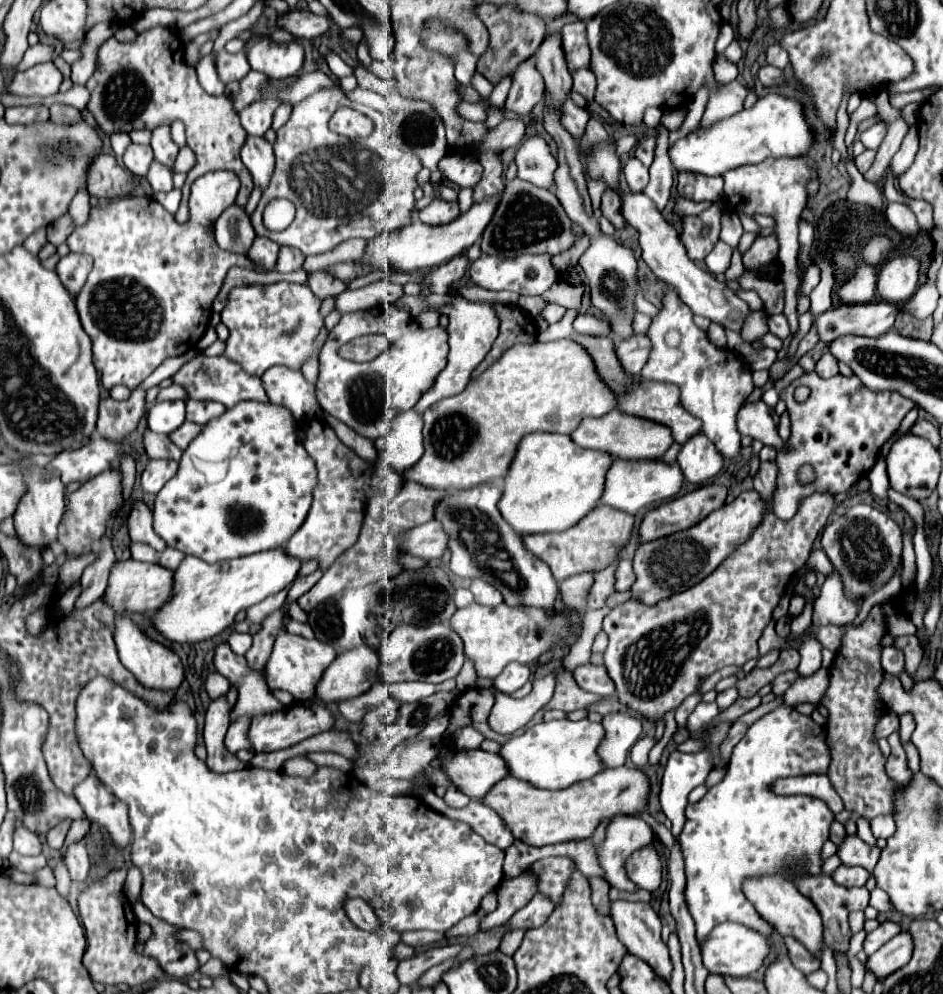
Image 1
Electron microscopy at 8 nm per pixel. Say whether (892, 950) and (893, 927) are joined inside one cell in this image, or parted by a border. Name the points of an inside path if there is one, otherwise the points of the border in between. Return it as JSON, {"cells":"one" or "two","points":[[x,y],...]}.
{"cells":"two","points":[[869,956],[883,947],[895,935],[898,935],[901,930]]}

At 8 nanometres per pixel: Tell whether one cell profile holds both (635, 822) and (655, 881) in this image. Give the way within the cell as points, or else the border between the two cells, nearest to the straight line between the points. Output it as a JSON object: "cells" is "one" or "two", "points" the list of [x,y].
{"cells":"two","points":[[640,890],[637,884],[631,881],[630,875],[627,875],[626,862],[635,851],[652,844]]}

